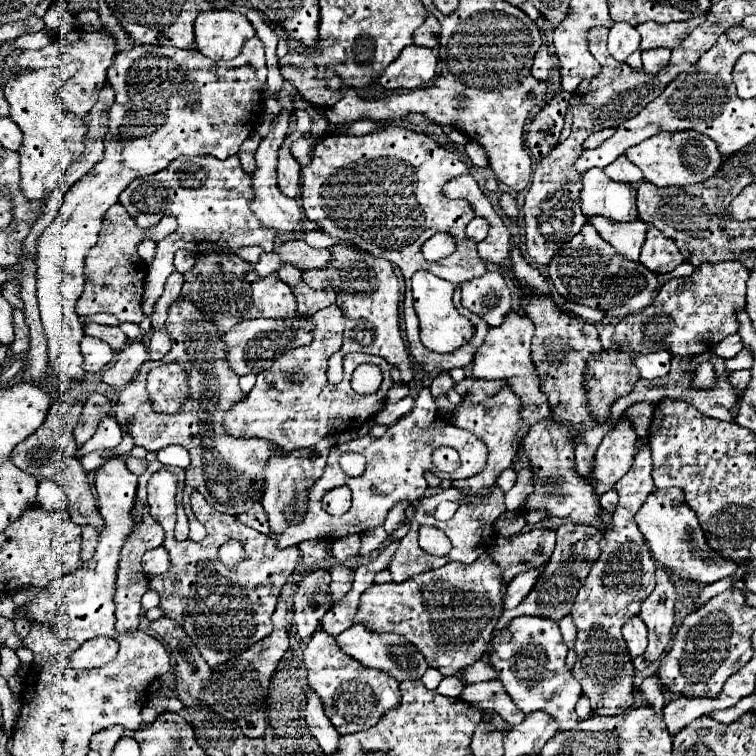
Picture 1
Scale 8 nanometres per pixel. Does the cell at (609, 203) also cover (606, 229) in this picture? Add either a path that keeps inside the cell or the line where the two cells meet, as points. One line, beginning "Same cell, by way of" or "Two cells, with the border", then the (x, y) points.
Two cells, with the border (590, 221), (593, 217), (601, 216), (606, 217), (609, 221), (614, 221), (618, 224), (621, 224), (622, 222), (633, 222), (640, 218)

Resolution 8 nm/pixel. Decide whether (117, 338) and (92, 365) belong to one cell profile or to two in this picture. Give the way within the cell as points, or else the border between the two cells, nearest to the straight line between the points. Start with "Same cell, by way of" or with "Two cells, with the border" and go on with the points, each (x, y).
Two cells, with the border (84, 336), (96, 337), (97, 339), (101, 339), (101, 341), (105, 341), (106, 344), (110, 345), (110, 348), (113, 349), (114, 352)

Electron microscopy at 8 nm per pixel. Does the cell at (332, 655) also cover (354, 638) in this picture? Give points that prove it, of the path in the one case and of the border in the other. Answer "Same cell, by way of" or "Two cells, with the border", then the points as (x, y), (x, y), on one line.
Two cells, with the border (335, 637), (337, 645), (347, 655), (361, 663), (363, 667), (376, 669), (376, 672), (388, 673), (388, 676), (393, 677), (400, 684)

